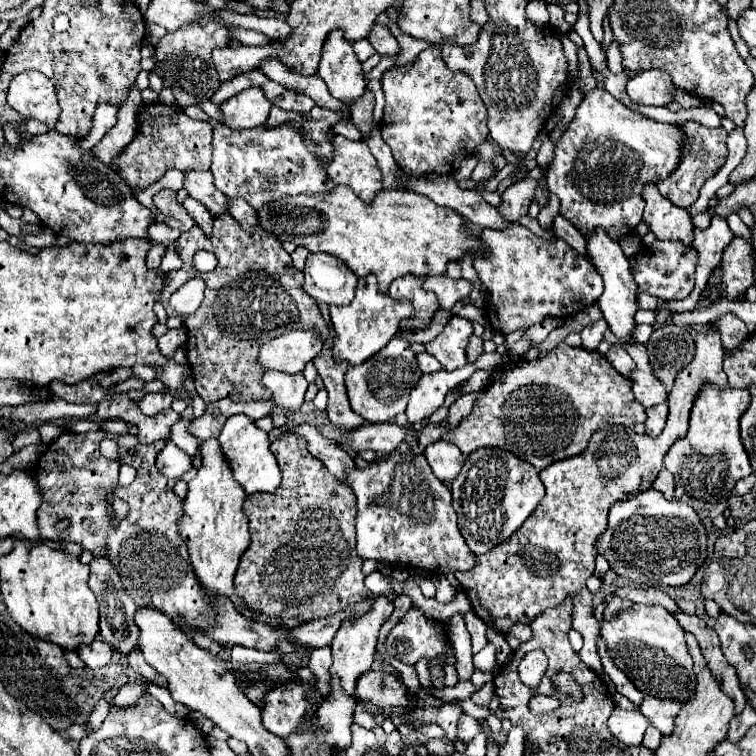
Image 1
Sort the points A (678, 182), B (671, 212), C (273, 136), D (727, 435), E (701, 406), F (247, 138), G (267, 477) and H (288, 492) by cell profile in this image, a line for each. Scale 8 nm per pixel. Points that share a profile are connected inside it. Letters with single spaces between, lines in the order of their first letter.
A
B
C F
D E
G
H

